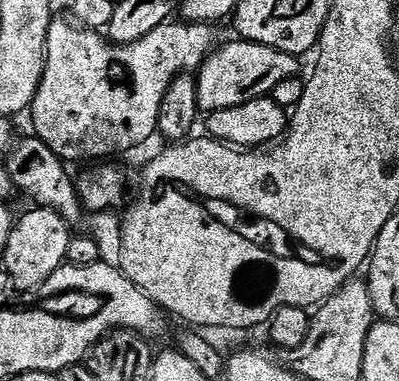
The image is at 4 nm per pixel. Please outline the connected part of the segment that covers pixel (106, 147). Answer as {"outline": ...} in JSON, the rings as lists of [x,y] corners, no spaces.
{"outline":[[[66,19],[51,20],[46,36],[46,70],[42,72],[34,104],[28,110],[28,117],[34,120],[33,132],[36,136],[44,144],[50,145],[66,163],[98,163],[103,159],[112,159],[108,157],[126,153],[144,144],[150,136],[155,136],[158,133],[160,107],[174,80],[183,75],[197,74],[207,57],[220,45],[218,33],[214,30],[217,28],[213,24],[174,24],[156,27],[156,31],[144,35],[144,39],[131,45],[112,47],[101,32],[79,29]]]}

